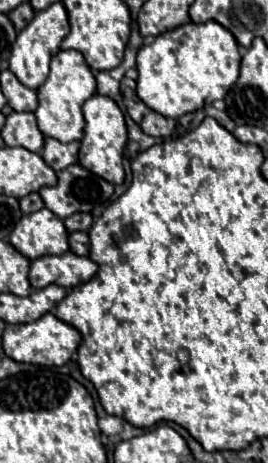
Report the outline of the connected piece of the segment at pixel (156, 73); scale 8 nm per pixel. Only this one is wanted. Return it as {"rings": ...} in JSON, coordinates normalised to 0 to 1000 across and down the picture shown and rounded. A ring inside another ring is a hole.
{"rings":[[[769,45],[769,50],[694,50],[672,54],[642,67],[619,67],[582,80],[567,97],[537,97],[515,114],[515,210],[582,244],[612,253],[672,253],[687,244],[754,235],[776,218],[836,214],[851,192],[881,179],[888,153],[896,153],[896,110],[888,110],[888,89],[881,80],[836,63],[806,45]]]}

